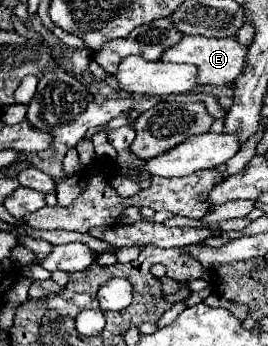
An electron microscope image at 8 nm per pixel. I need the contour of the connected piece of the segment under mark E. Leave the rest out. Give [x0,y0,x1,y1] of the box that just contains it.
[162,36,248,86]

